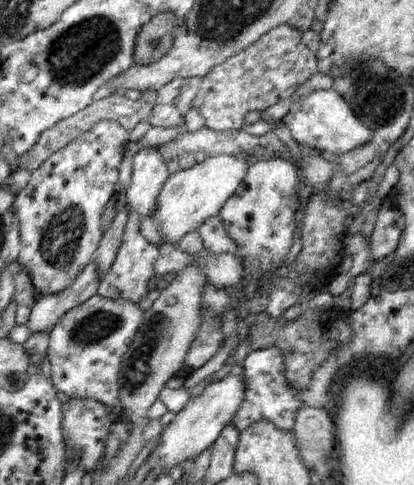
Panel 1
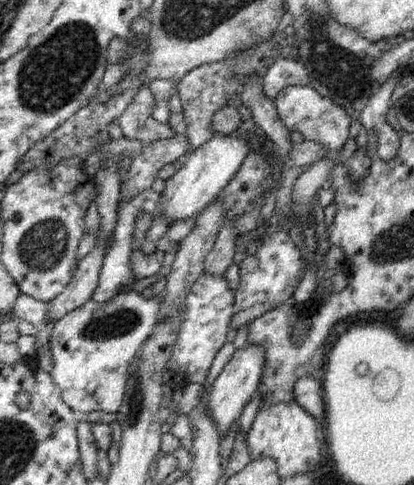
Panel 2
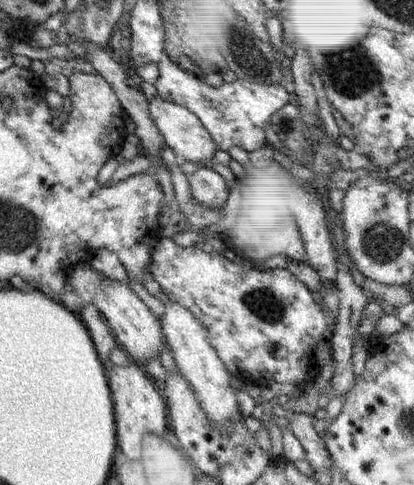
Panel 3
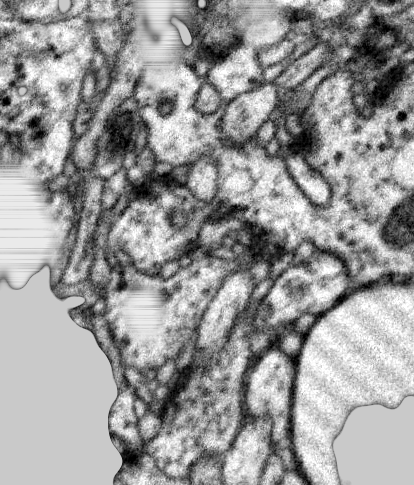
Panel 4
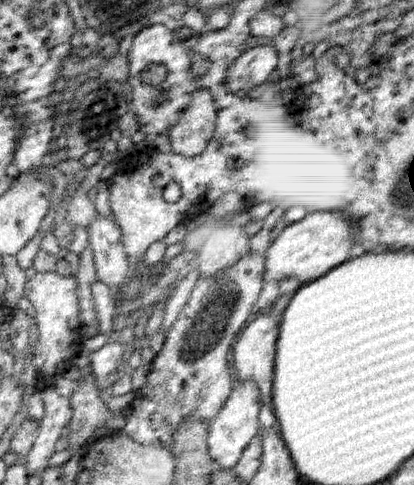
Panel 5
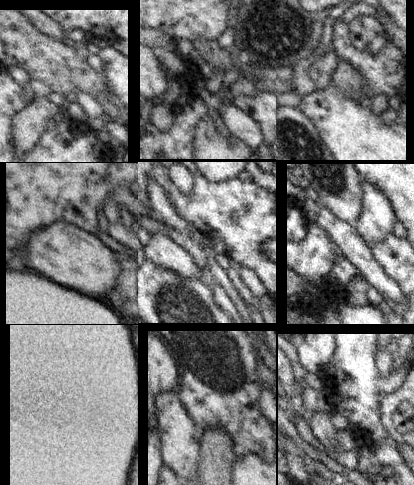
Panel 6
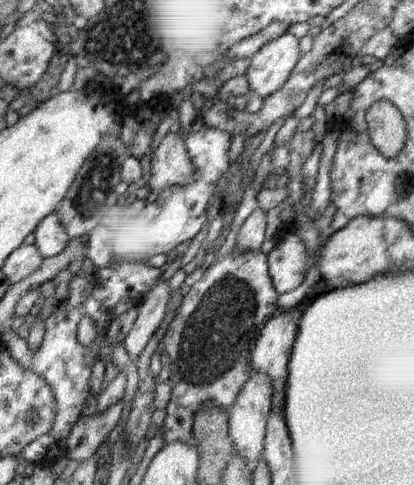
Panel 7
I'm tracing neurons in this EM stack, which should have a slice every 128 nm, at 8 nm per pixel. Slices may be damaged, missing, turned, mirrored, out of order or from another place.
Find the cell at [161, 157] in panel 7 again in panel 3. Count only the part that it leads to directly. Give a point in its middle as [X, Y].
[208, 188]

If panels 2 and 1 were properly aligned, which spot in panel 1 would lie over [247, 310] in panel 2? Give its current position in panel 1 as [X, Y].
[254, 325]

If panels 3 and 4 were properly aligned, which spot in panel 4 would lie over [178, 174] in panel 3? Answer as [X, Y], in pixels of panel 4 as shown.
[241, 178]

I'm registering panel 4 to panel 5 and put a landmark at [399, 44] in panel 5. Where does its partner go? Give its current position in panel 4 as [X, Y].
[406, 67]

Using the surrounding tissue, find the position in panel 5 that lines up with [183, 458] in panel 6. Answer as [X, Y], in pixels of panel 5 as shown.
[228, 432]

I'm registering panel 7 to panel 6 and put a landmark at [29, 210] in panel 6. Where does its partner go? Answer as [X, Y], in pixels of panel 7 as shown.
[393, 208]

